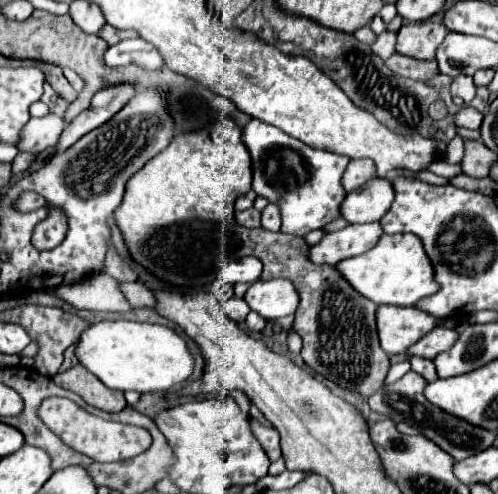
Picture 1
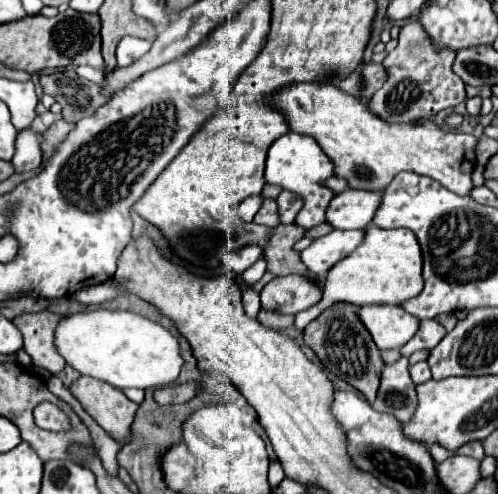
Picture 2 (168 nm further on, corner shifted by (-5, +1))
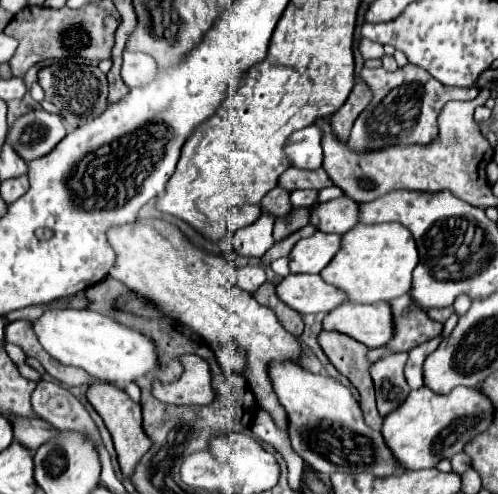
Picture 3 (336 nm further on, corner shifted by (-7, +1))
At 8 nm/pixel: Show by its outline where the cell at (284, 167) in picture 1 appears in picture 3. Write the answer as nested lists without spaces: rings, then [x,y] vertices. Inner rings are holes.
[[[316,125],[304,127],[292,133],[284,145],[284,153],[292,167],[296,169],[320,169],[322,167],[322,131]]]

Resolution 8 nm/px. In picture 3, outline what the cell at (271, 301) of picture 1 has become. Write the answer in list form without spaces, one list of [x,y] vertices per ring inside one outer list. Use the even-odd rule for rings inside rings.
[[[288,275],[276,285],[276,295],[298,313],[332,311],[344,303],[344,293],[324,283],[320,275]]]

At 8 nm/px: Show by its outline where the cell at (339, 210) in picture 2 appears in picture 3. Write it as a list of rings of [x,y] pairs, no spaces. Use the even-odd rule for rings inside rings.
[[[346,195],[318,203],[310,211],[310,223],[324,233],[340,233],[344,235],[360,221],[360,205]]]

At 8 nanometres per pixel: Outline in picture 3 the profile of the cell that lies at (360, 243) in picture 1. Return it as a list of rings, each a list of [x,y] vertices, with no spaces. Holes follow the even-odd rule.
[[[320,233],[300,239],[290,251],[290,271],[292,273],[320,273],[326,263],[330,263],[340,251],[342,235],[338,233]]]

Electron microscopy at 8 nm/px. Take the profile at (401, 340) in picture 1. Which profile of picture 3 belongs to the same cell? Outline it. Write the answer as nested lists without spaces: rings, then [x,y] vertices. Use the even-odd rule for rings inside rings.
[[[342,303],[324,317],[322,327],[326,331],[346,333],[370,349],[382,347],[388,345],[394,335],[392,307],[390,303]]]

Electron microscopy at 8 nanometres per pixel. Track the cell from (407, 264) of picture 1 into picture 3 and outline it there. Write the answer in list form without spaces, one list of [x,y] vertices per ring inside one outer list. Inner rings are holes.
[[[400,223],[362,225],[344,233],[342,249],[336,253],[332,263],[320,273],[322,279],[346,293],[350,303],[378,303],[392,301],[412,287],[412,271],[418,265],[418,249],[408,229]]]

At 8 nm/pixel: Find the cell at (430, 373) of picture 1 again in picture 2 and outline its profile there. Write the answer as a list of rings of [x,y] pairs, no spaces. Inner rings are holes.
[[[416,363],[416,365],[410,365],[410,377],[414,383],[426,383],[428,379],[432,379],[430,375],[430,369],[428,369],[428,363]]]

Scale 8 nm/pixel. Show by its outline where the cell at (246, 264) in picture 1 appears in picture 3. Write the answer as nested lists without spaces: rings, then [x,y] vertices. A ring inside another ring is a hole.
[[[262,213],[254,225],[240,229],[232,237],[234,251],[244,257],[262,257],[268,251],[268,247],[272,247],[272,243],[274,243],[272,227],[274,227],[274,219],[266,213]]]

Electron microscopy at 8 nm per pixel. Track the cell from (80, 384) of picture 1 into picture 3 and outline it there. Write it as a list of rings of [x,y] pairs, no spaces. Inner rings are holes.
[[[92,383],[88,387],[88,393],[86,393],[90,405],[96,409],[96,413],[104,419],[104,425],[106,429],[110,431],[112,435],[112,441],[114,441],[114,447],[116,447],[116,453],[118,453],[118,463],[120,463],[120,469],[126,477],[130,477],[134,473],[134,467],[136,463],[140,461],[140,455],[144,455],[148,449],[150,449],[150,439],[144,435],[142,431],[142,413],[140,413],[140,405],[134,403],[120,387],[116,385],[110,385],[110,383]]]

